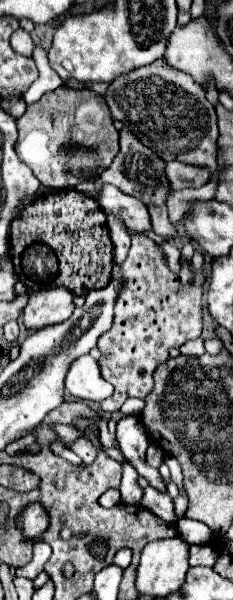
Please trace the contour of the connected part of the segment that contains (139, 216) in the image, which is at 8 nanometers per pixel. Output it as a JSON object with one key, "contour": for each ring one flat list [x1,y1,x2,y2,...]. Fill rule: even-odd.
{"contour":[[103,184,101,192,95,196,95,200,97,200,99,208,105,214,111,212,111,214,119,216,127,224,129,230,135,230,135,232,147,232,147,230,151,230,149,212,147,212,145,204,139,198,127,196,119,188]]}

